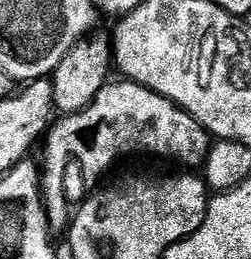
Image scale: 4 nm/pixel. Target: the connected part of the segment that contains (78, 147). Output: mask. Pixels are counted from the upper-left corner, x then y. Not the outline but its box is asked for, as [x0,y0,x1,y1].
[61,82,212,185]

